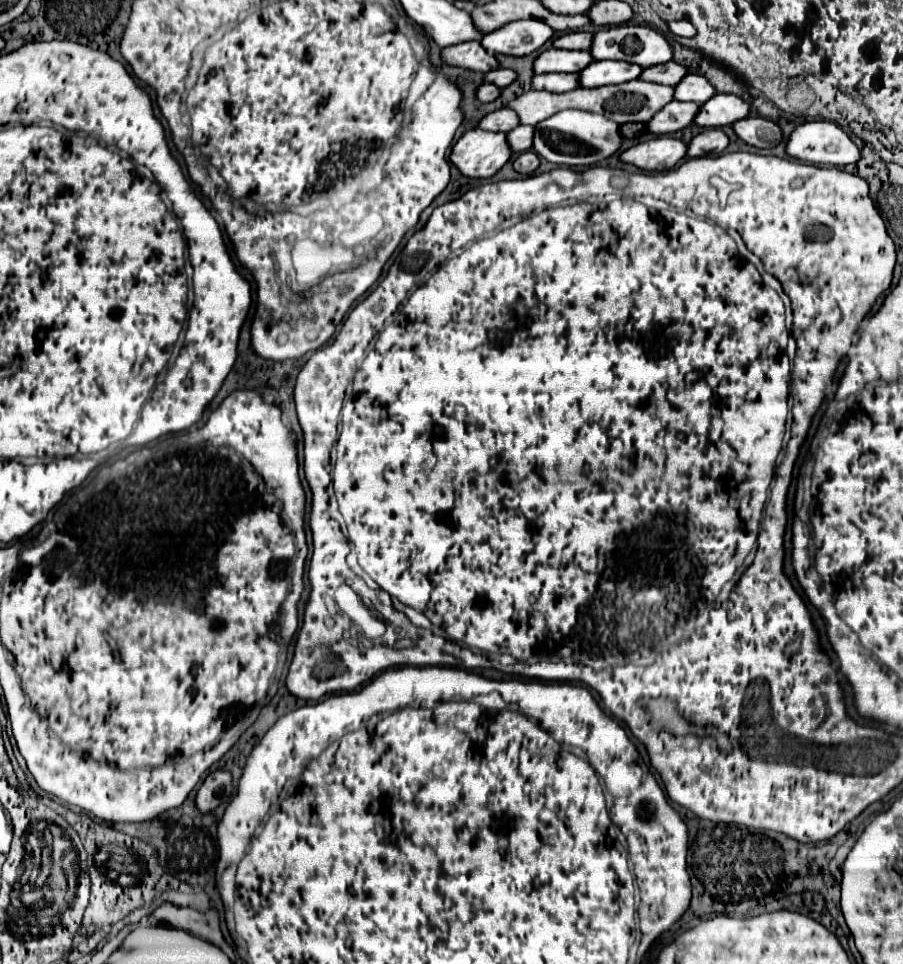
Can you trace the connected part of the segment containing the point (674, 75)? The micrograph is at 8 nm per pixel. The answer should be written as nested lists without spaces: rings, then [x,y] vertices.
[[[668,62],[664,66],[652,66],[648,70],[644,70],[644,74],[640,76],[646,82],[654,82],[654,84],[666,84],[666,86],[678,86],[680,80],[688,74],[688,68],[676,62]]]

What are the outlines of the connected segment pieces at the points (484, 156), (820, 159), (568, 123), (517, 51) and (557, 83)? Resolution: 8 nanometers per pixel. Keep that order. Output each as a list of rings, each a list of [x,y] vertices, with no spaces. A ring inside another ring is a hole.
[[[474,128],[454,144],[450,160],[468,178],[492,178],[510,156],[506,134]]]
[[[806,122],[798,126],[786,146],[786,152],[802,162],[848,166],[860,160],[858,146],[834,122]]]
[[[562,110],[560,114],[554,114],[552,118],[540,122],[534,134],[534,150],[538,152],[538,156],[546,158],[552,164],[570,166],[570,168],[594,166],[618,154],[620,148],[622,148],[620,124],[608,120],[602,114],[592,114],[584,110]]]
[[[518,20],[500,30],[494,30],[482,38],[482,46],[490,54],[510,54],[510,56],[528,56],[540,50],[554,30],[540,20]]]
[[[540,74],[532,80],[534,90],[548,90],[548,92],[570,92],[580,88],[580,74]]]

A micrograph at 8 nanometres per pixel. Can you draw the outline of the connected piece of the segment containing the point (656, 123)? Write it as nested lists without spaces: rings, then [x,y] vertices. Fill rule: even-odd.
[[[674,100],[668,106],[664,106],[664,110],[660,110],[660,114],[656,114],[656,118],[652,118],[652,122],[648,122],[646,126],[648,132],[652,134],[672,134],[688,128],[698,112],[700,112],[700,104]]]

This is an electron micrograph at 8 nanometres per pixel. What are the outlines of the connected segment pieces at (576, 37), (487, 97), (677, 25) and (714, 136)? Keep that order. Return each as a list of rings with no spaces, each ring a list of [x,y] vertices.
[[[570,32],[562,34],[554,40],[556,48],[568,48],[568,50],[590,50],[594,36],[590,32]]]
[[[482,84],[478,88],[478,98],[480,98],[480,102],[494,102],[500,96],[500,92],[502,90],[498,86],[494,86],[494,84]]]
[[[678,20],[678,22],[670,22],[670,30],[676,34],[676,36],[686,36],[686,38],[692,38],[696,36],[696,28],[688,22],[688,20]]]
[[[708,128],[702,134],[694,136],[688,146],[688,158],[708,156],[708,154],[722,154],[728,146],[728,136],[720,128]]]

